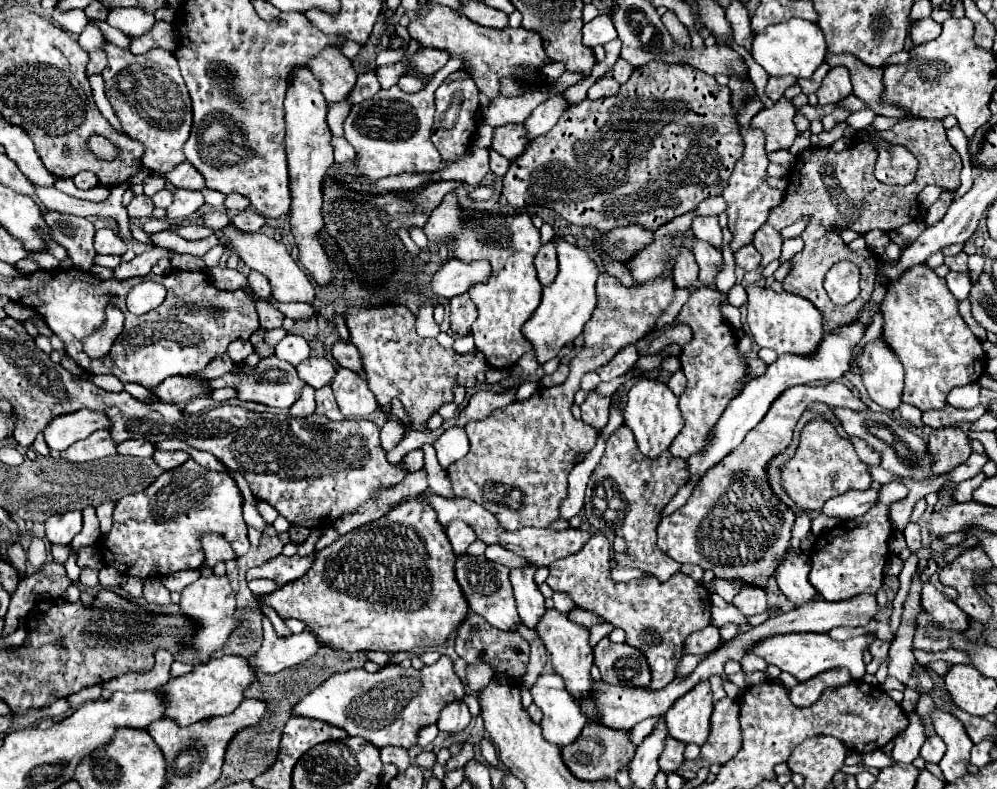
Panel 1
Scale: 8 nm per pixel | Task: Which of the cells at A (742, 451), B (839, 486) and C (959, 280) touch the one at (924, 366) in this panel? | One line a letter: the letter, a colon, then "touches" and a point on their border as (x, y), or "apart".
A: apart
B: apart
C: touches (950, 290)

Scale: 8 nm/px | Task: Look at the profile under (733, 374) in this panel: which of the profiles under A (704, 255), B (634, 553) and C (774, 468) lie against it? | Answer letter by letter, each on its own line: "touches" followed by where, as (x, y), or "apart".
A: touches (706, 285)
B: touches (675, 455)
C: apart

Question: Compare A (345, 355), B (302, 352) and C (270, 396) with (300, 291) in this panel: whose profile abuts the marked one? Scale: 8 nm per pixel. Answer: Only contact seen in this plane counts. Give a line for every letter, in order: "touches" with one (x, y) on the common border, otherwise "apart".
A: apart
B: apart
C: apart

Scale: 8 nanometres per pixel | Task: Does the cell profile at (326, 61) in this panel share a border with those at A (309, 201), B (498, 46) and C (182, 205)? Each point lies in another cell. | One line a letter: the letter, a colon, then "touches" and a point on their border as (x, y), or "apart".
A: touches (320, 81)
B: apart
C: apart

